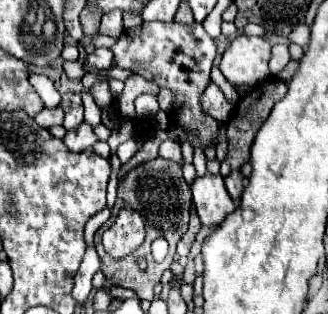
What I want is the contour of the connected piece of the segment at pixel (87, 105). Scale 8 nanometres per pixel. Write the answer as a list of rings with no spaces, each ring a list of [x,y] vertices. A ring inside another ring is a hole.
[[[83,92],[81,98],[84,106],[84,120],[95,127],[101,123],[101,109],[95,104],[89,92]]]

